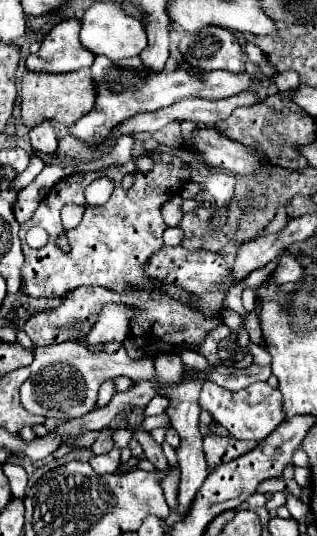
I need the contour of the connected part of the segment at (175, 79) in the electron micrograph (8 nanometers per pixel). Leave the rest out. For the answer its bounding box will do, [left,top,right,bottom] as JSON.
[68,55,258,145]

